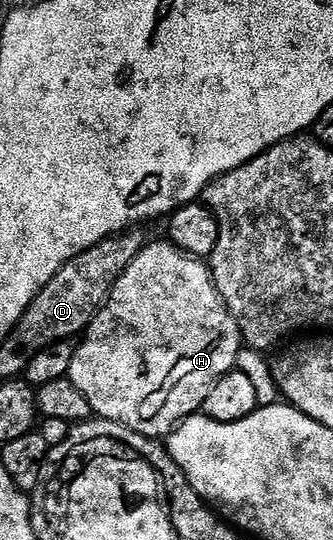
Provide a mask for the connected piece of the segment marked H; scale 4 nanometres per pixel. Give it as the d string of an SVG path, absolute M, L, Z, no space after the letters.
M162 242L162 244L146 243L145 249L135 258L135 262L131 262L127 266L127 270L123 270L123 274L115 282L111 294L105 299L105 305L97 309L97 315L93 317L89 327L85 329L79 343L74 347L71 370L67 379L82 392L83 398L87 398L87 402L91 402L94 417L110 420L123 425L125 428L135 430L139 434L154 438L168 437L169 433L186 416L198 415L204 409L207 394L211 394L215 382L219 382L219 378L223 378L238 367L237 355L240 354L241 348L243 349L241 331L237 329L235 318L227 310L227 306L215 286L208 263L204 259L180 252L174 244L168 242Z

